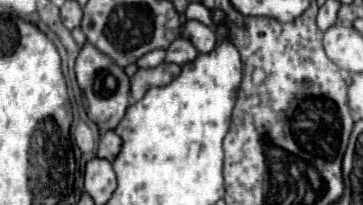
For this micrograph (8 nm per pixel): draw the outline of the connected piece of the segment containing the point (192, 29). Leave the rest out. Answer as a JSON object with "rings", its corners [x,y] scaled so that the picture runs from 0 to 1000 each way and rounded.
{"rings":[[[512,98],[507,117],[507,176],[540,224],[545,254],[573,263],[595,224],[595,166],[579,127],[545,107],[545,98]]]}

